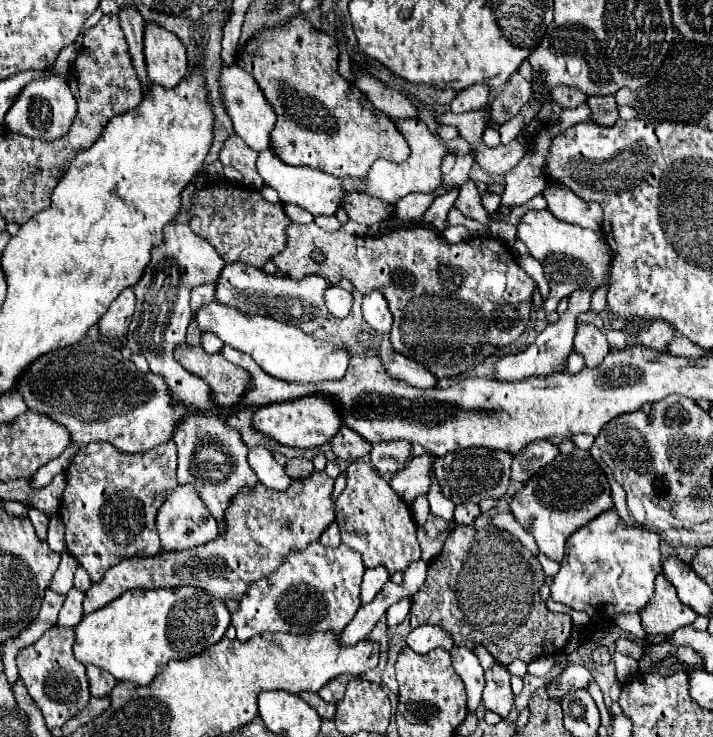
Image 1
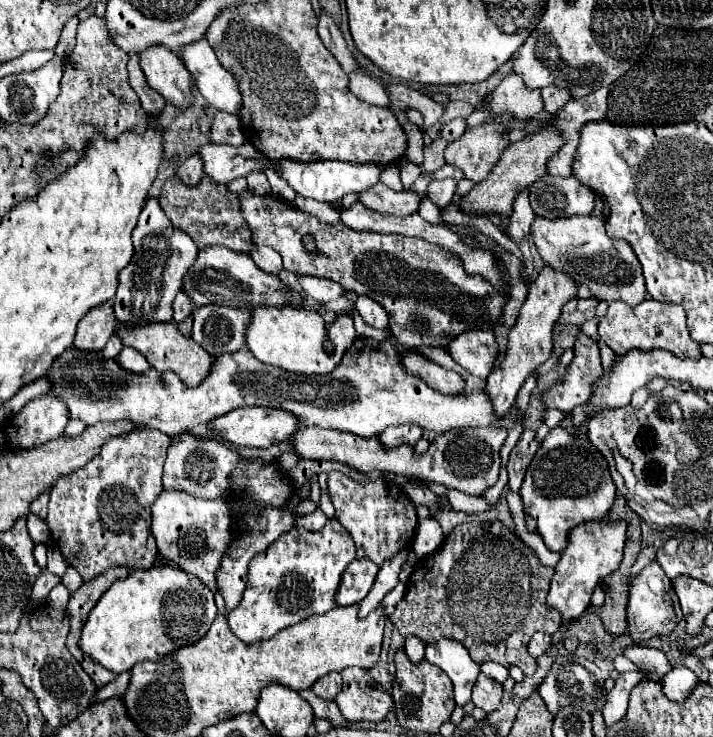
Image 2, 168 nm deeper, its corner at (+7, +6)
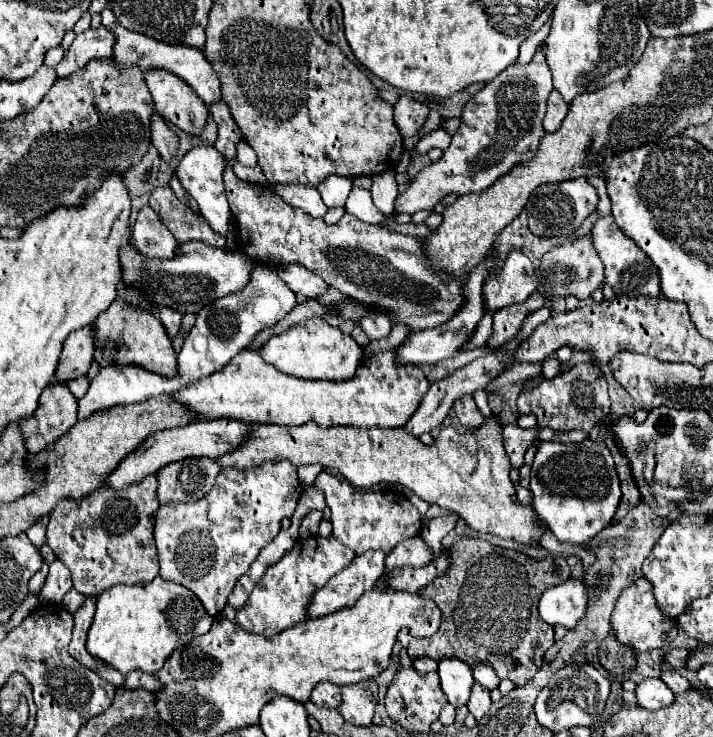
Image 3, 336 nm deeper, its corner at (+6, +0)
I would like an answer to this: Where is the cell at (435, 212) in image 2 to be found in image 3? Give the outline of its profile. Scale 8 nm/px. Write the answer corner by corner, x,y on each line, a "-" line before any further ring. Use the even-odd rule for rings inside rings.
352,187
346,199
346,211
364,223
410,223
412,217
408,214
397,214
396,217
384,217
376,205
372,203
372,195
366,189

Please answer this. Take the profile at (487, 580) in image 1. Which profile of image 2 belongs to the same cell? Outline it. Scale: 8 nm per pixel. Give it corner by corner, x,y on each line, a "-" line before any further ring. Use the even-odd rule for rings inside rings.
501,521
493,523
463,523
455,527
439,551
423,557
415,563
415,569
407,581
407,595
395,607
389,617
403,637
417,635
425,643
433,643
441,637
461,641
475,663
495,661
503,667
517,665
525,675
537,669
535,659
527,653
527,643
533,633
543,631
547,635
557,633
561,625
561,613
547,607
547,591
553,569
541,567
535,553
525,547

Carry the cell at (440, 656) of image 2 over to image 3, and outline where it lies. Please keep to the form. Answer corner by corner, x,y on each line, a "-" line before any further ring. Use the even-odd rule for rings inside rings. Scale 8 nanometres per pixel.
446,657
446,659
440,659
438,675
440,675
442,691
448,697
448,703
452,703
454,707
466,705
470,697
470,687
474,683
472,667
462,663
460,659

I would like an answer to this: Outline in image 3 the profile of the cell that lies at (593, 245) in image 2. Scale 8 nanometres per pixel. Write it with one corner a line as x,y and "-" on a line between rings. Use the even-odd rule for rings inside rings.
612,215
598,219
598,223
592,229
592,239
606,267
606,285
612,285
616,293
626,293
626,295
638,295
638,293
658,295
660,293
658,267
646,257
646,253
630,237
626,237
620,231
620,227
616,227
616,221

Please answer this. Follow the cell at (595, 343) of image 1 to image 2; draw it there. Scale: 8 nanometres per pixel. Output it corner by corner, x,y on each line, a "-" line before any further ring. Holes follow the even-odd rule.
579,333
573,349
575,349
575,359
567,367
565,385
561,385
561,389
553,389
543,395
547,407
559,409
563,413
569,413
573,405
581,405
581,401
587,401
589,385
593,385
593,381
597,381
597,377
601,377
603,373
599,347
591,337

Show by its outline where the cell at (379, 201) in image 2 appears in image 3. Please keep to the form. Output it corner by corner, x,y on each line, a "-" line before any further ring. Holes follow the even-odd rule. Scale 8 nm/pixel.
540,47
528,65
520,65
516,61
500,71
470,97
470,101
464,105
460,127
454,133
452,143
442,153
440,161
422,167
410,179
408,189
396,199
396,209
400,213
412,215
422,209
432,209
442,197
450,193
482,193
518,163
530,161
546,133
542,119
550,91
550,69

